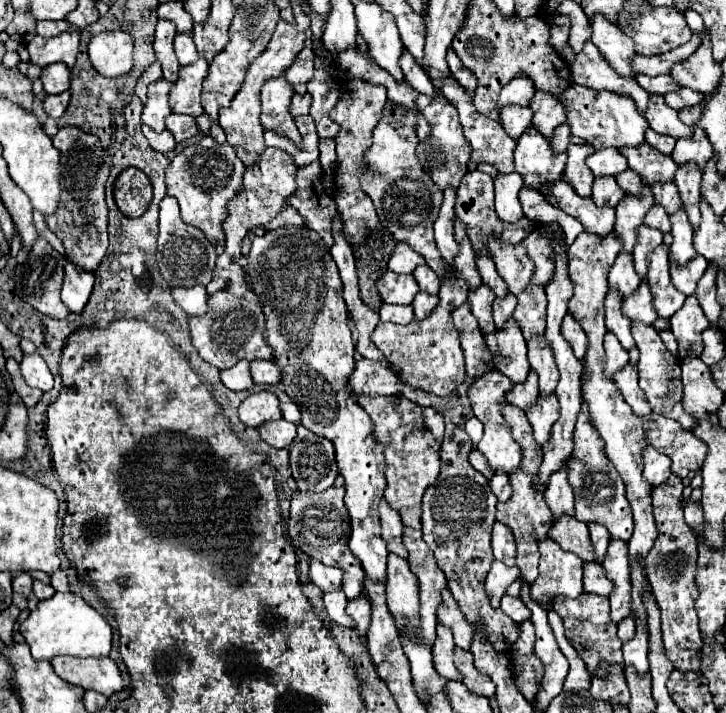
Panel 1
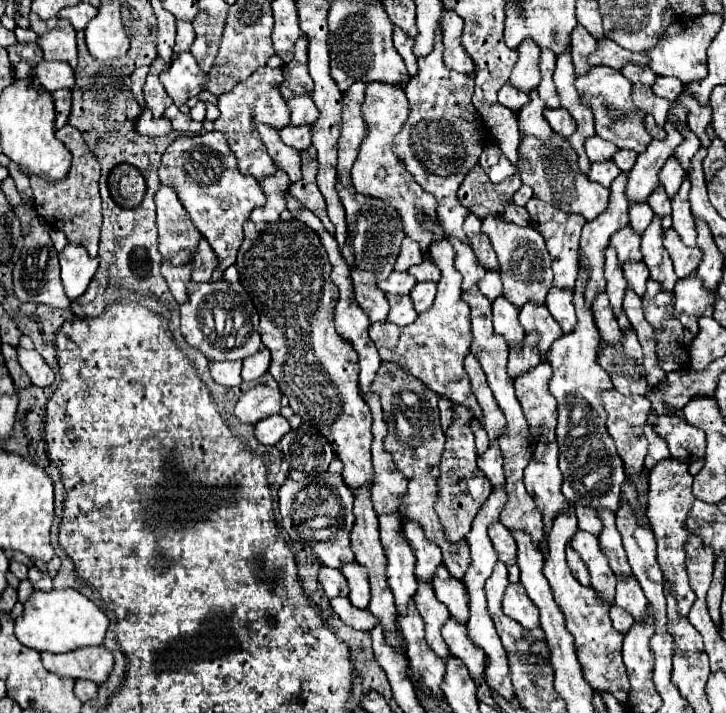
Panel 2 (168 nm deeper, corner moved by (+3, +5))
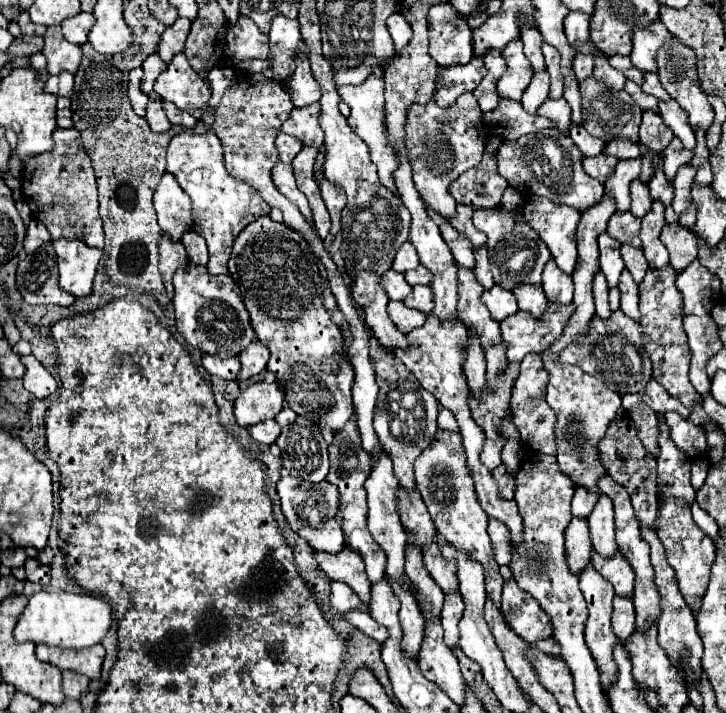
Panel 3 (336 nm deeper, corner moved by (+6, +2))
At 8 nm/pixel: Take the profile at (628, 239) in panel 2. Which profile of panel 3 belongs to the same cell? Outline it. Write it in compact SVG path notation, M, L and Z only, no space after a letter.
M615 213L609 219L607 235L621 241L621 243L629 243L629 245L641 249L639 227L641 227L641 221L637 217L633 217L631 213Z

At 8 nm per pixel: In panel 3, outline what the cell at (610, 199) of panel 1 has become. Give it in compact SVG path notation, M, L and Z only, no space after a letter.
M597 155L597 157L585 157L583 159L583 169L587 175L595 177L597 181L605 183L611 173L615 171L615 165L617 165L617 159L613 155Z

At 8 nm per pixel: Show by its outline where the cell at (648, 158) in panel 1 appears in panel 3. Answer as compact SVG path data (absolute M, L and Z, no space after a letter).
M585 79L579 83L579 91L583 97L583 117L585 117L585 129L591 137L603 139L605 143L613 139L627 139L631 143L639 143L639 123L643 111L637 107L637 103L631 99L625 91L609 91L609 87L597 83L595 79Z

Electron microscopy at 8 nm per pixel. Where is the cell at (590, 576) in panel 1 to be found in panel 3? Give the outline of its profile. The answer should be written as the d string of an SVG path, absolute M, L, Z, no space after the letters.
M573 517L573 521L565 531L565 553L567 553L569 571L581 573L591 561L591 551L593 545L591 545L587 521Z

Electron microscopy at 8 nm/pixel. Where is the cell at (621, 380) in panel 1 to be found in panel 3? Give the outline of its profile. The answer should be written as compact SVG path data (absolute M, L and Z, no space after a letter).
M613 311L609 321L593 317L589 333L579 343L569 345L559 359L561 363L579 365L585 373L601 379L609 389L613 387L619 393L641 393L651 379L651 361L641 345L641 325L623 311Z

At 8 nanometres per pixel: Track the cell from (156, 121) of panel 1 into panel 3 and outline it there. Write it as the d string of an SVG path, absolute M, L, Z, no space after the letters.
M157 53L149 55L149 57L143 61L143 71L145 71L145 75L143 75L141 91L143 91L145 95L149 95L149 99L157 99L157 101L161 101L161 97L153 91L153 83L155 83L157 75L159 75L165 67L167 67L167 65L161 61L161 57L159 57Z

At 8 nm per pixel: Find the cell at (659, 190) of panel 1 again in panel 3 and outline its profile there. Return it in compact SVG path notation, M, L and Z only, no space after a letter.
M677 137L667 145L667 149L663 153L665 153L663 171L665 171L665 177L669 181L673 181L675 175L677 175L677 169L683 167L683 165L687 165L691 161L691 157L693 157L693 151L683 149L683 145L681 145L681 141Z

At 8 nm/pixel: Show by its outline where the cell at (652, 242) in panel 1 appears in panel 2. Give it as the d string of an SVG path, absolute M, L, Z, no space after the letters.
M646 202L630 204L630 226L638 234L642 234L648 228L648 224L652 222L652 216L654 216L654 212L652 212L652 208Z

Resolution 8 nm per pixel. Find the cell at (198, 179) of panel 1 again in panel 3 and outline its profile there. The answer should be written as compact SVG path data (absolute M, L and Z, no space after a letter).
M213 131L203 135L197 133L179 133L171 139L167 147L167 173L171 173L181 189L193 201L193 231L199 233L209 247L209 263L207 269L211 275L227 273L227 261L231 255L231 245L239 231L259 219L261 215L269 215L271 207L257 195L257 191L241 183L239 179L231 177L223 163L223 149L221 141Z

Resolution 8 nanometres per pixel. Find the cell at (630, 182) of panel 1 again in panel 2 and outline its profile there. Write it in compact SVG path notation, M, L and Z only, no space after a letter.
M618 150L616 152L616 156L612 156L612 160L618 164L618 168L622 170L622 172L630 172L632 170L632 164L636 162L636 152L632 152L632 150Z

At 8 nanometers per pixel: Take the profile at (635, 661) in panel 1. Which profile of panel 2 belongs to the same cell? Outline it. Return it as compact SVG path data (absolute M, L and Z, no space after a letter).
M616 574L618 578L618 586L616 586L616 604L622 606L624 610L628 610L636 620L640 620L640 616L644 614L646 610L646 596L640 588L640 584L636 582L636 578L630 574L630 576L620 576Z

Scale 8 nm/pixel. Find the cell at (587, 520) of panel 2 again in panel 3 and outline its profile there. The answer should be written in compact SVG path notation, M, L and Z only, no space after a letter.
M577 487L575 489L575 495L573 495L573 503L571 503L571 513L573 517L579 517L579 519L587 519L589 513L593 511L595 503L597 503L597 495L585 491L585 487Z

